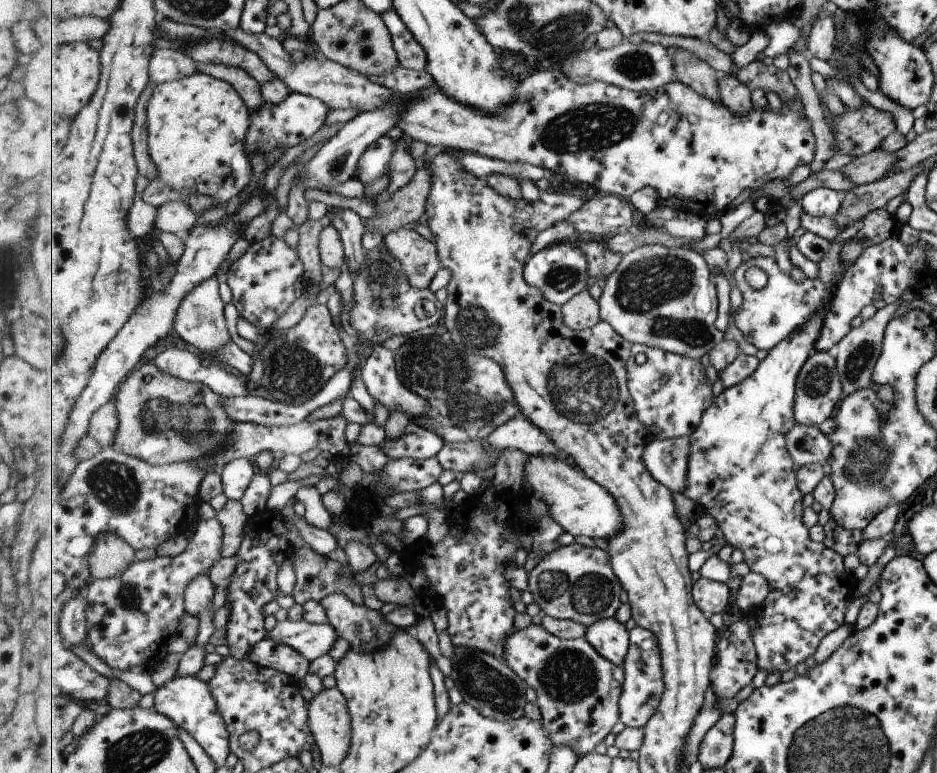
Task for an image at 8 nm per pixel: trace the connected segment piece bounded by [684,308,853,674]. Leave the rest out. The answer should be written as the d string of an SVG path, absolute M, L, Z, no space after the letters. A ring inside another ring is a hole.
M819 308L817 314L811 316L809 322L801 330L797 330L795 334L791 334L789 338L773 348L773 350L767 352L767 356L760 361L759 368L749 378L746 378L741 384L736 384L731 388L723 390L717 395L715 400L713 400L713 406L704 412L701 424L699 424L697 430L690 436L692 453L689 457L689 476L687 476L685 496L691 498L696 504L701 504L701 506L705 507L705 510L717 520L727 543L731 547L740 549L744 554L743 561L749 569L754 573L763 574L767 578L769 586L771 586L771 593L767 600L765 600L761 614L756 618L755 625L753 626L753 642L755 642L757 649L757 666L759 666L759 670L765 670L769 674L775 672L775 670L782 673L789 670L789 668L796 668L797 664L804 662L807 658L811 658L813 652L815 652L815 648L817 648L817 642L825 634L829 634L831 630L835 630L837 626L842 625L841 622L843 622L843 612L845 612L845 606L847 606L847 598L851 598L851 592L853 592L853 588L851 588L851 574L847 574L843 570L843 564L841 564L843 558L836 552L833 552L832 549L828 549L822 542L813 542L809 538L809 528L803 522L805 494L798 484L798 471L795 472L793 457L789 454L789 449L787 448L787 436L797 423L794 414L797 379L800 378L801 370L808 363L809 355L816 350L817 338L821 336L821 328L824 327L823 316L825 316L825 313L826 308Z

